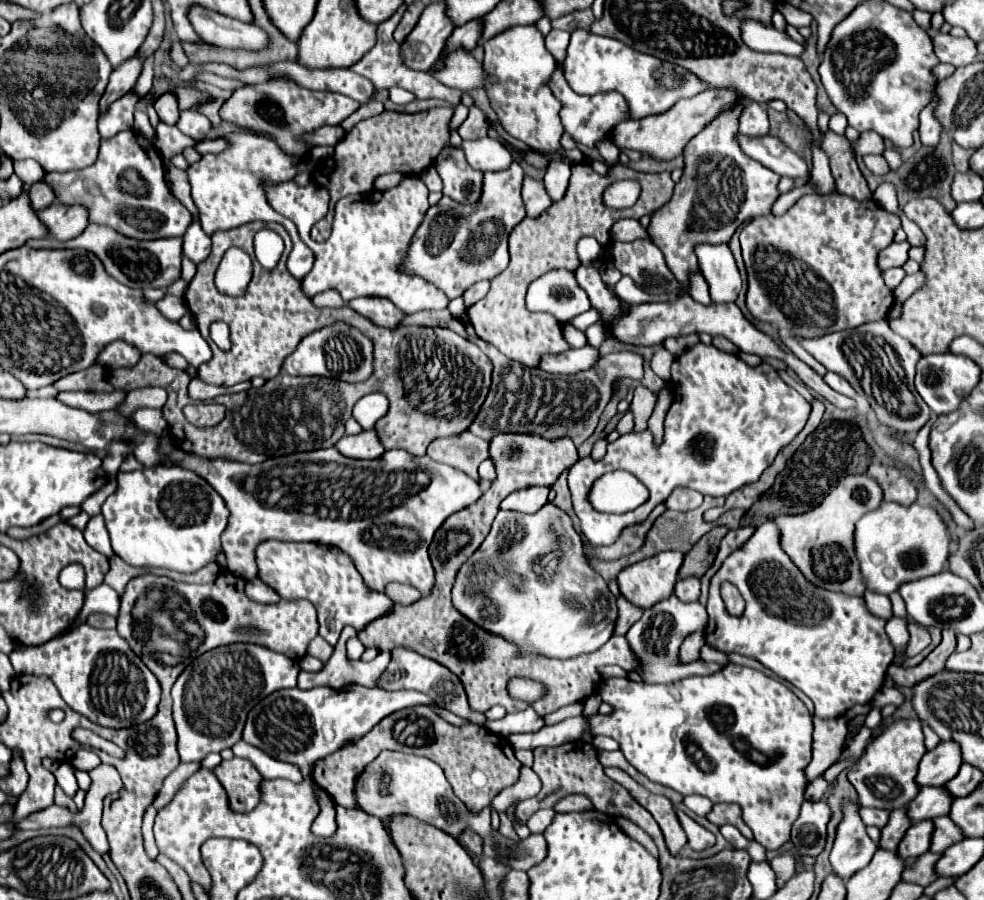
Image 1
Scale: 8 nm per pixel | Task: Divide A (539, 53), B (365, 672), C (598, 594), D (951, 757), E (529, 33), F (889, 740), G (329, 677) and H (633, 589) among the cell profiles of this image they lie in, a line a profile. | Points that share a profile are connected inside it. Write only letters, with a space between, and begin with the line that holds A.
A E
B G
C
D
F
H

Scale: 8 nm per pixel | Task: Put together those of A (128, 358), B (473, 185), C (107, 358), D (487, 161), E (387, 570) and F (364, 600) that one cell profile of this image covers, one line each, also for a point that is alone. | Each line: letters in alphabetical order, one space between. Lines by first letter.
A C
B
D
E
F

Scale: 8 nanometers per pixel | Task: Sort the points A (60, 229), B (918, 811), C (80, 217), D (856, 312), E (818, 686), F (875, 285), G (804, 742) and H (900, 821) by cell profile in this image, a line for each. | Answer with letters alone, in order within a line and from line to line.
A C
B
D F
E
G
H

